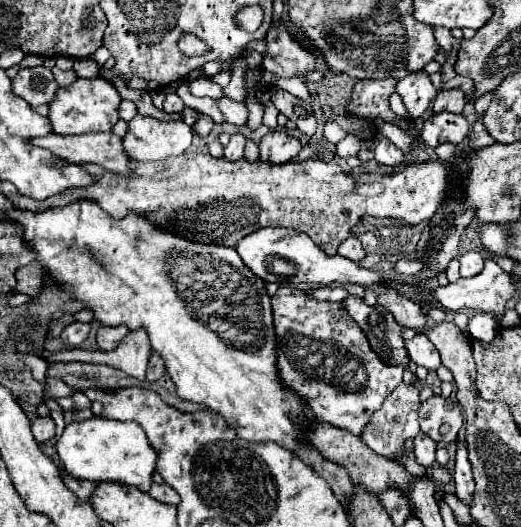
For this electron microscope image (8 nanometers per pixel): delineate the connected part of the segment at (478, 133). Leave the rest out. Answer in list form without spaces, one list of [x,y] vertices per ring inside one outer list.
[[[482,117],[472,125],[472,133],[470,133],[468,139],[470,139],[470,147],[472,149],[482,149],[482,147],[488,147],[488,145],[494,143],[494,139],[490,137],[490,133],[482,125]]]

